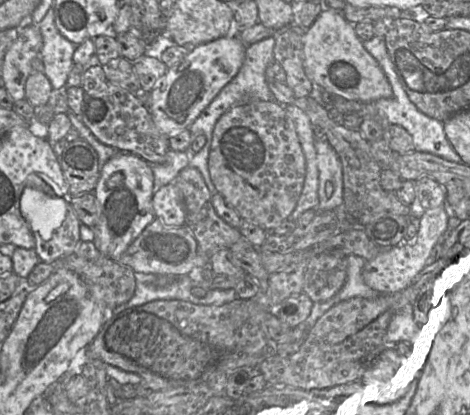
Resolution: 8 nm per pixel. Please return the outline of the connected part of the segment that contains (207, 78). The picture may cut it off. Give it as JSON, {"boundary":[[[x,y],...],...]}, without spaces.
{"boundary":[[[238,36],[221,37],[188,49],[183,60],[167,69],[151,93],[149,111],[157,128],[171,138],[190,126],[238,73],[246,46]]]}

